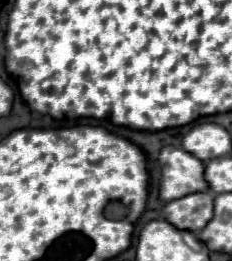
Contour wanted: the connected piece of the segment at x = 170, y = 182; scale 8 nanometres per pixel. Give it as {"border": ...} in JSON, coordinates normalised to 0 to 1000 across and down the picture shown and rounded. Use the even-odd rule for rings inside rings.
{"border":[[[720,556],[694,571],[677,625],[694,640],[694,693],[685,693],[694,770],[728,778],[815,739],[892,724],[892,701],[875,686],[875,625],[841,609],[823,586]]]}

